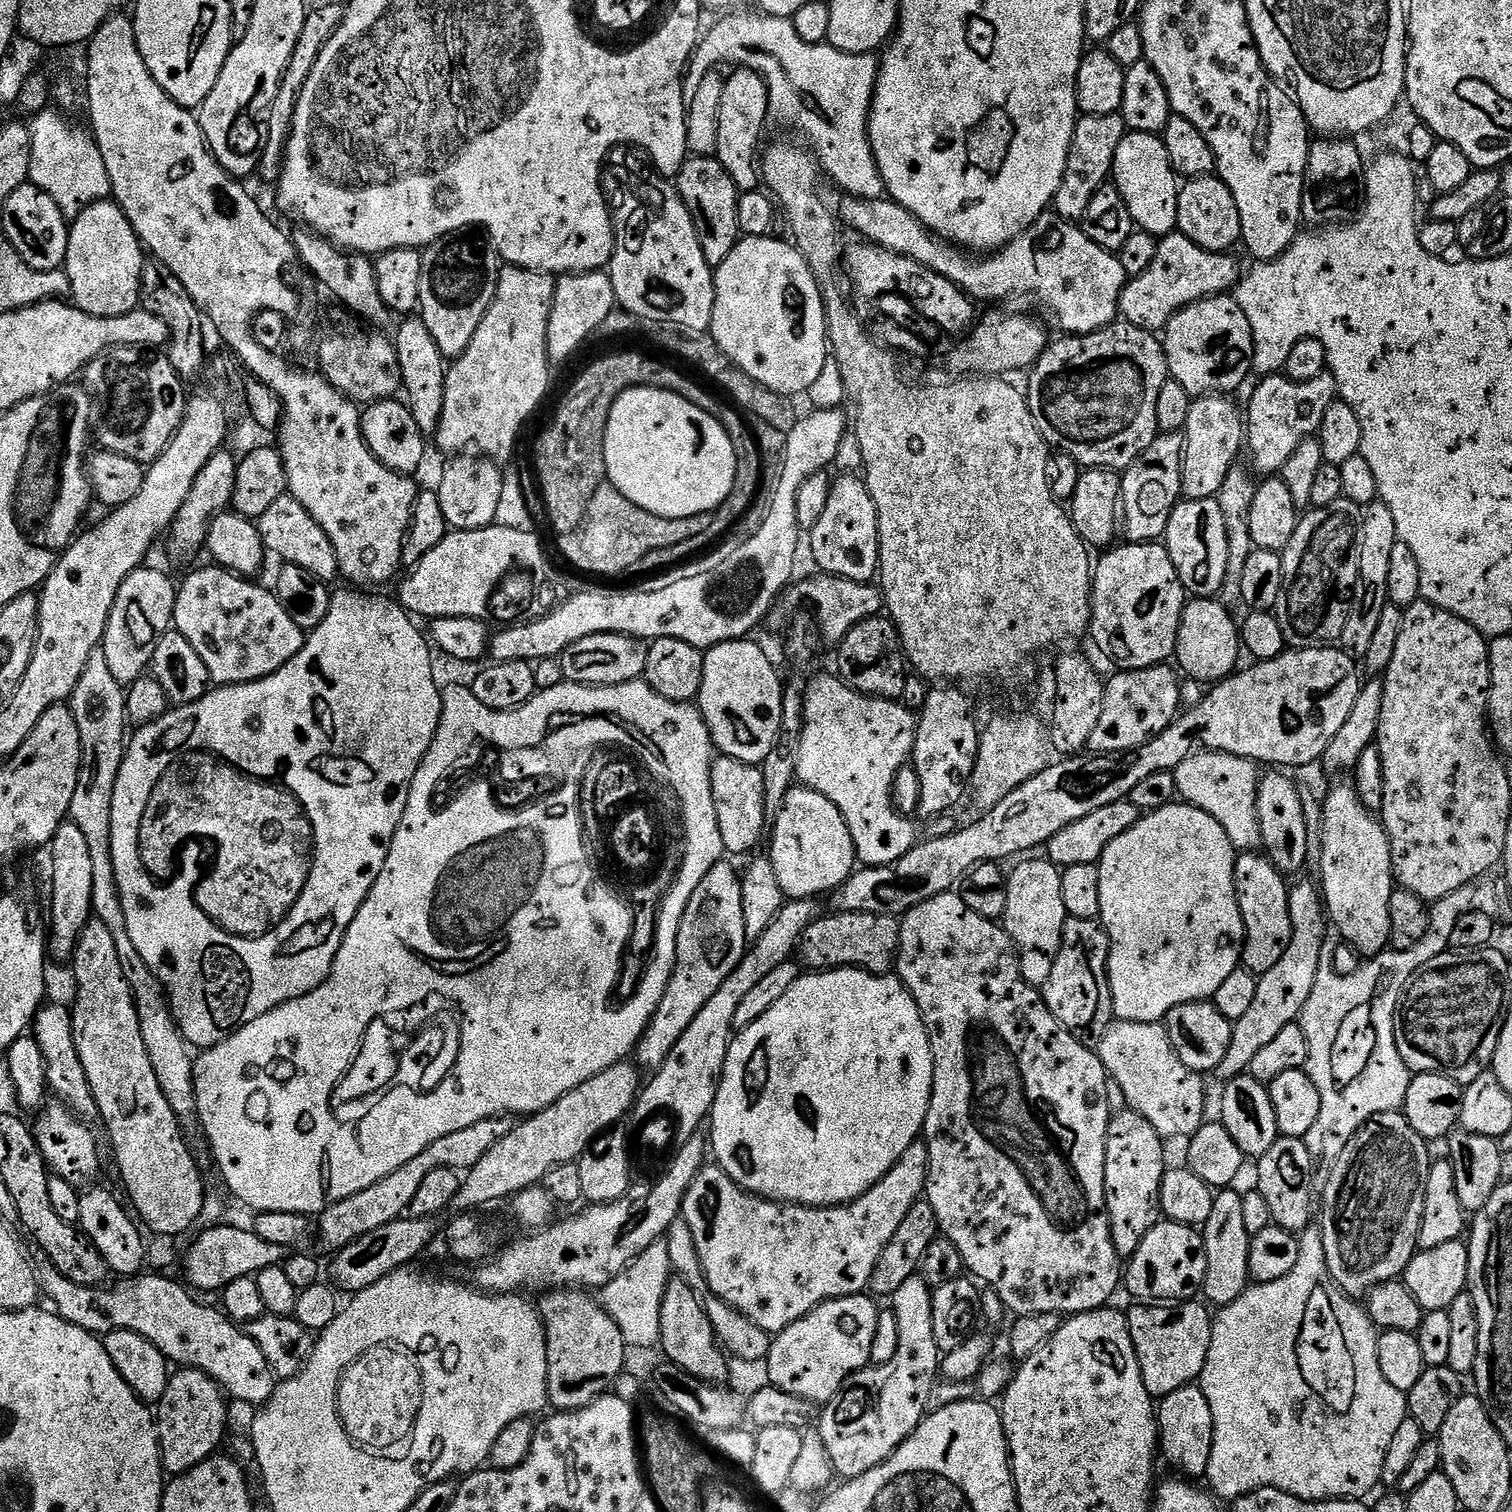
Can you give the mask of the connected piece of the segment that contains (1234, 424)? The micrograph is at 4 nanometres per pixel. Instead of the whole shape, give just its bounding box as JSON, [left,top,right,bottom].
[1180,394,1246,500]

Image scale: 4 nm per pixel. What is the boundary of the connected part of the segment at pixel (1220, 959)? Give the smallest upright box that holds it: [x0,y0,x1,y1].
[1098,802,1244,1024]

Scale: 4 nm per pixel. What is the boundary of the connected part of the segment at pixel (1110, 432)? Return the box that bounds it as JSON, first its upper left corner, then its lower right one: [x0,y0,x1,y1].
[1026,322,1170,470]

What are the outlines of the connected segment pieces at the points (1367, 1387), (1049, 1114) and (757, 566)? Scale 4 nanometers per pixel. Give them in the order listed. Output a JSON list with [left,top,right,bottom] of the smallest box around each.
[[1198,1224,1409,1502],[894,891,1122,1316],[490,408,846,663]]

